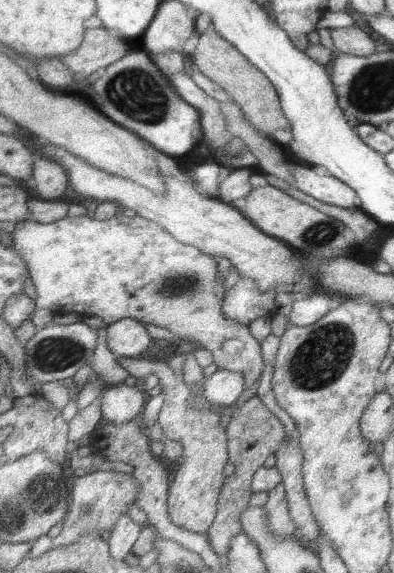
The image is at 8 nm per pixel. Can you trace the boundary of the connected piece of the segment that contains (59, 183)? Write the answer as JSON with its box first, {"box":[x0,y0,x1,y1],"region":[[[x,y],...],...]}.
{"box":[33,158,67,202],"region":[[[33,158],[33,182],[35,182],[35,194],[43,202],[57,200],[67,190],[65,170],[59,168],[59,164],[41,158]]]}

